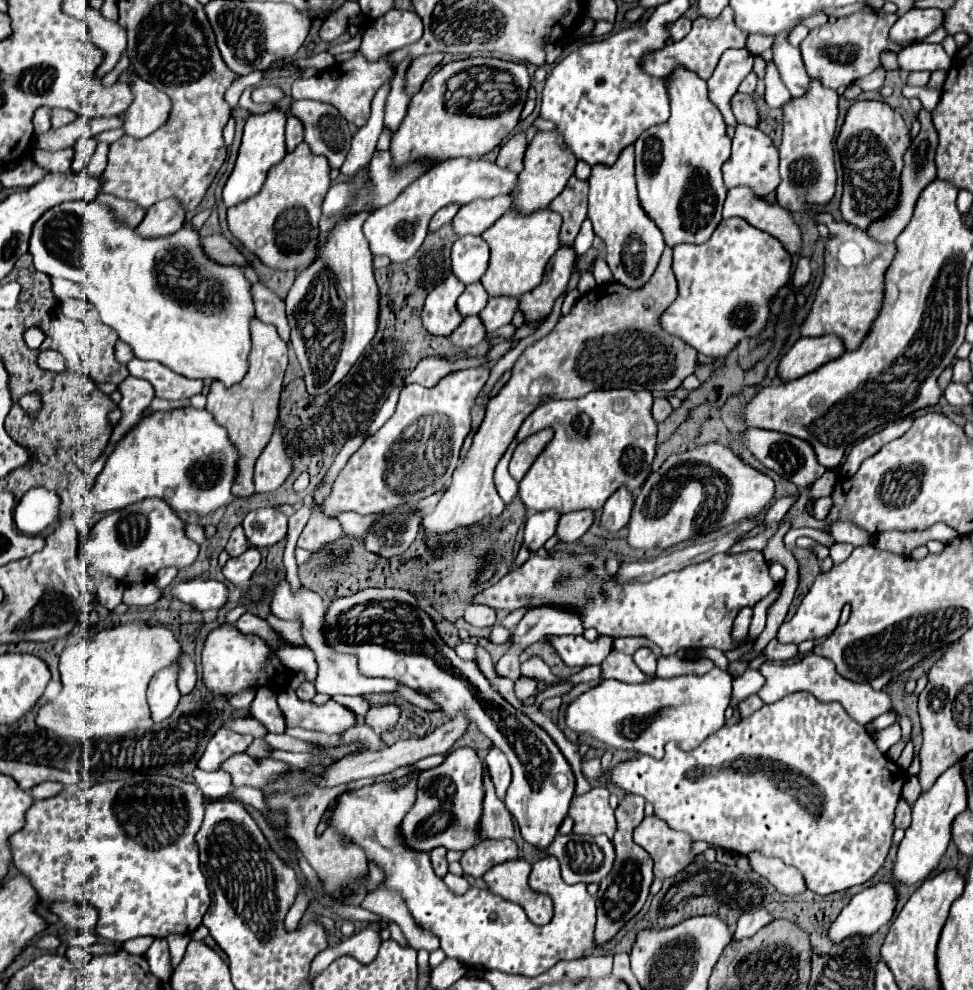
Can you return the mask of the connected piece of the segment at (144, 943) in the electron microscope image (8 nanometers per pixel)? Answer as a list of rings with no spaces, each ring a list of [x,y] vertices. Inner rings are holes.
[[[150,936],[137,937],[125,942],[123,944],[123,948],[125,948],[125,950],[127,950],[129,954],[144,955],[153,941],[154,941],[154,938]]]

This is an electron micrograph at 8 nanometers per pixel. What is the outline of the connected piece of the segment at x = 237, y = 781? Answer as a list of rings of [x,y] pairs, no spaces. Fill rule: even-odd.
[[[235,754],[231,756],[227,762],[223,762],[221,766],[225,772],[231,774],[233,778],[233,786],[251,786],[261,790],[267,782],[271,782],[273,778],[277,778],[283,772],[289,772],[291,766],[273,758],[265,758],[265,760],[253,760],[247,754]]]

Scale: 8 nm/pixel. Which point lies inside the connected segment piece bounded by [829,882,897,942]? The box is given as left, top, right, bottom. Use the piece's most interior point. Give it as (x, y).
(873, 907)

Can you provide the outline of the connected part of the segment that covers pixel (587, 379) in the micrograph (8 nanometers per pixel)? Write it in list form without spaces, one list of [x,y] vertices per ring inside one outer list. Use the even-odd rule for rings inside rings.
[[[667,246],[651,282],[641,290],[629,290],[617,282],[607,282],[583,294],[573,310],[563,316],[545,338],[525,348],[517,358],[511,380],[501,388],[499,396],[489,400],[485,420],[475,434],[465,460],[455,470],[453,480],[445,488],[435,510],[423,520],[425,544],[435,558],[439,558],[437,552],[445,552],[447,542],[441,536],[459,528],[471,528],[485,516],[495,518],[503,514],[505,502],[497,494],[493,472],[515,438],[515,432],[537,406],[553,398],[581,398],[595,390],[595,384],[601,388],[645,388],[655,394],[671,394],[695,372],[699,364],[695,348],[659,328],[659,316],[677,296],[671,260],[673,250]]]

